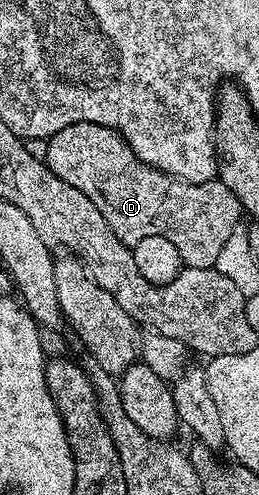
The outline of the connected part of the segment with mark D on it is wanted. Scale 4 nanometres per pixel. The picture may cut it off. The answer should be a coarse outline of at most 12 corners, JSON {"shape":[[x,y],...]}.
{"shape":[[86,121],[48,138],[52,174],[129,248],[172,238],[214,268],[240,224],[220,179],[189,184]]}

